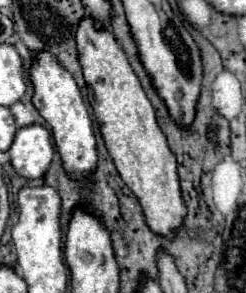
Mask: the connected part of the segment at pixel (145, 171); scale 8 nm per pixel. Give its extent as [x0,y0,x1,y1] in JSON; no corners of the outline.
[75,16,185,238]

